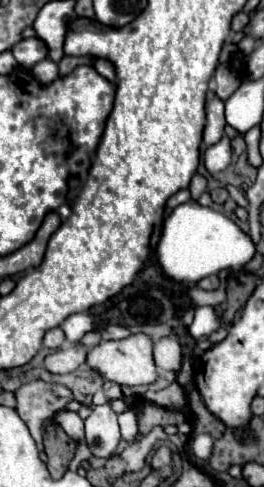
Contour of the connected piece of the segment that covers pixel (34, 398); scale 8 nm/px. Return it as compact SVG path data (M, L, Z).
M35 380L35 392L23 392L17 396L17 414L25 420L29 428L35 428L33 440L37 442L39 450L43 448L41 422L63 410L69 400L73 400L69 388L61 384L47 384L43 380Z

